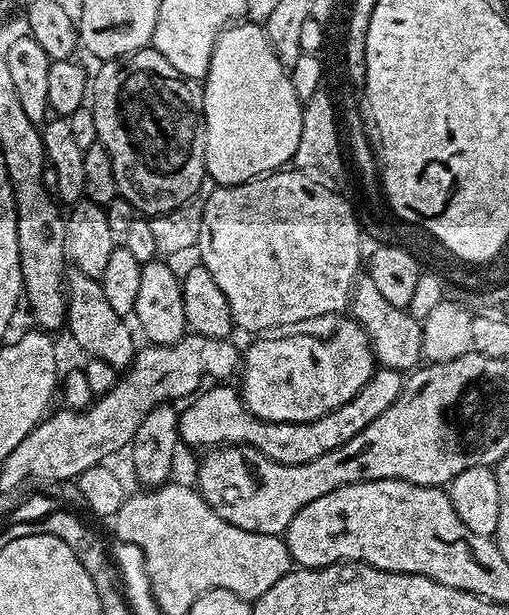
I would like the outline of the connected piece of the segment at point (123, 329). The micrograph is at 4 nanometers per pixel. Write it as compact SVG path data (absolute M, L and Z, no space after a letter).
M75 267L65 271L65 298L67 312L65 314L65 327L69 330L75 344L91 358L106 360L111 367L122 372L131 366L138 346L125 317L114 311L106 294L102 290L99 279L92 278Z

